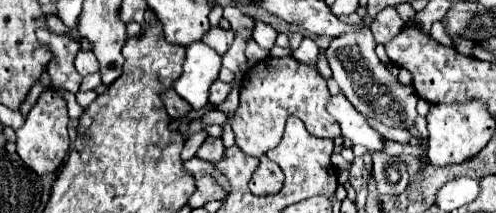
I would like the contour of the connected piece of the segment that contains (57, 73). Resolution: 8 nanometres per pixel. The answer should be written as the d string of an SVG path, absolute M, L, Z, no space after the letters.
M39 28L37 40L39 40L39 44L47 46L49 52L53 54L53 58L47 66L51 84L77 94L81 76L77 74L73 60L75 60L75 54L81 50L81 38L73 38L67 34L55 34L55 32L49 32L47 28Z

